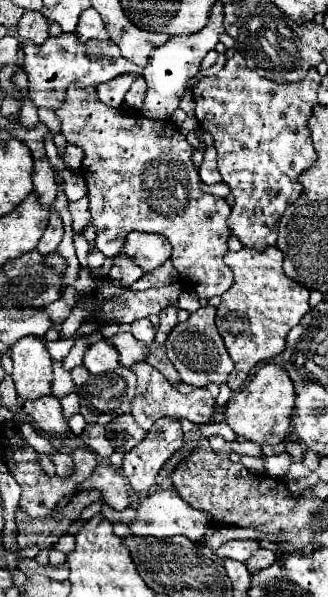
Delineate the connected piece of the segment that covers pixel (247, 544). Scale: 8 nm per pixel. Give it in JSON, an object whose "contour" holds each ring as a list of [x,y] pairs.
{"contour":[[[248,539],[248,541],[228,541],[224,543],[216,555],[218,557],[230,557],[230,559],[236,559],[236,561],[248,561],[256,551],[260,551],[260,543],[256,539]]]}

